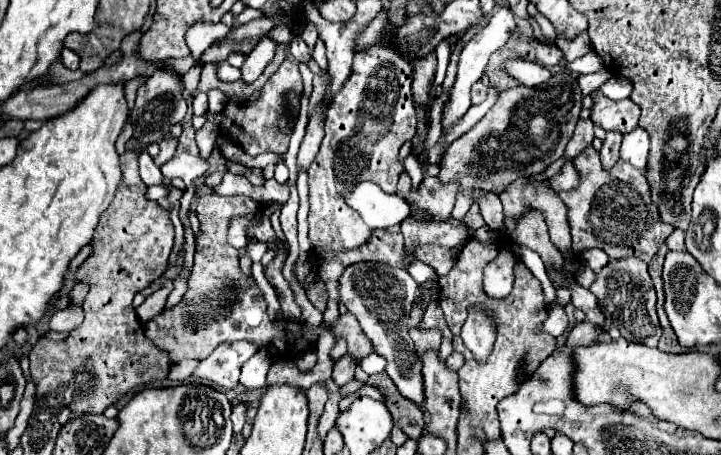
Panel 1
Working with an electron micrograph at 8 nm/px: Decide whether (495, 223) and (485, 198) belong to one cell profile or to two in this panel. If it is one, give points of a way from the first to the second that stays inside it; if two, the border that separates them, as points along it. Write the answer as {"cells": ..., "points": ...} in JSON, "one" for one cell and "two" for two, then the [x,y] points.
{"cells":"one","points":[[488,212]]}

